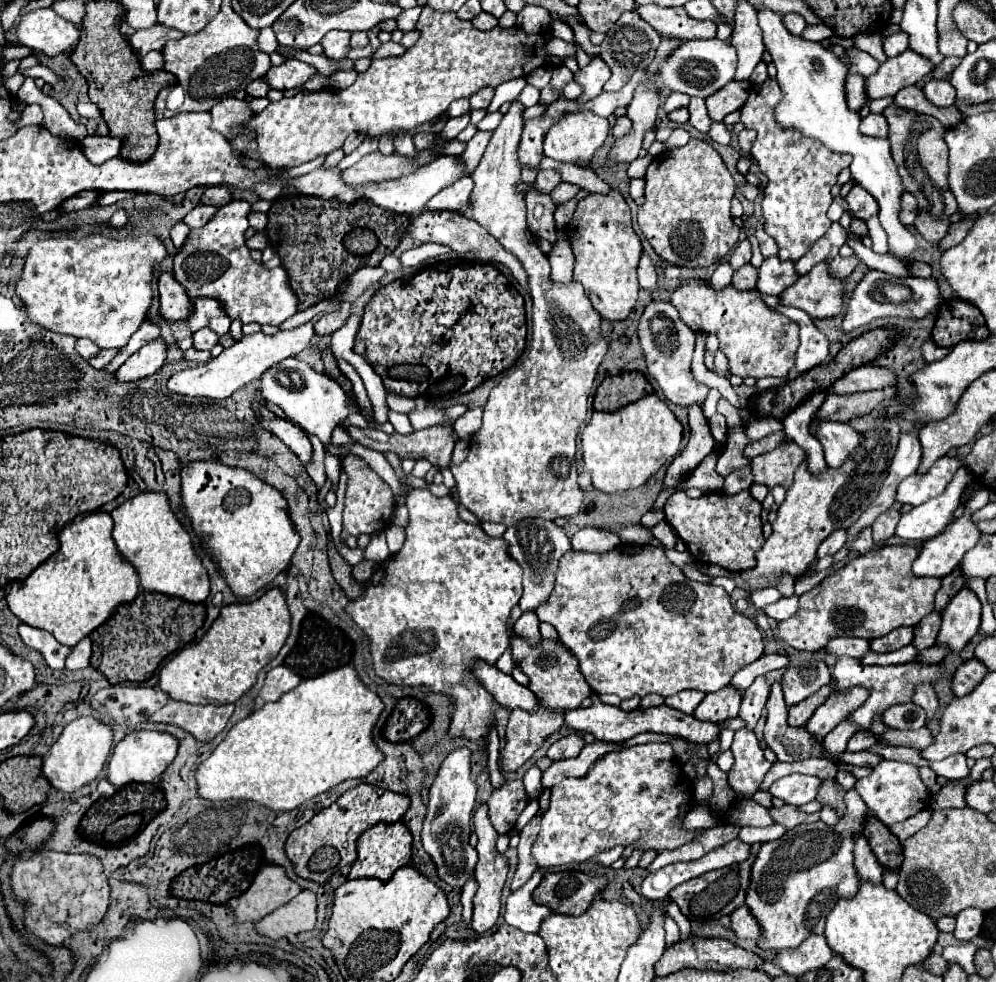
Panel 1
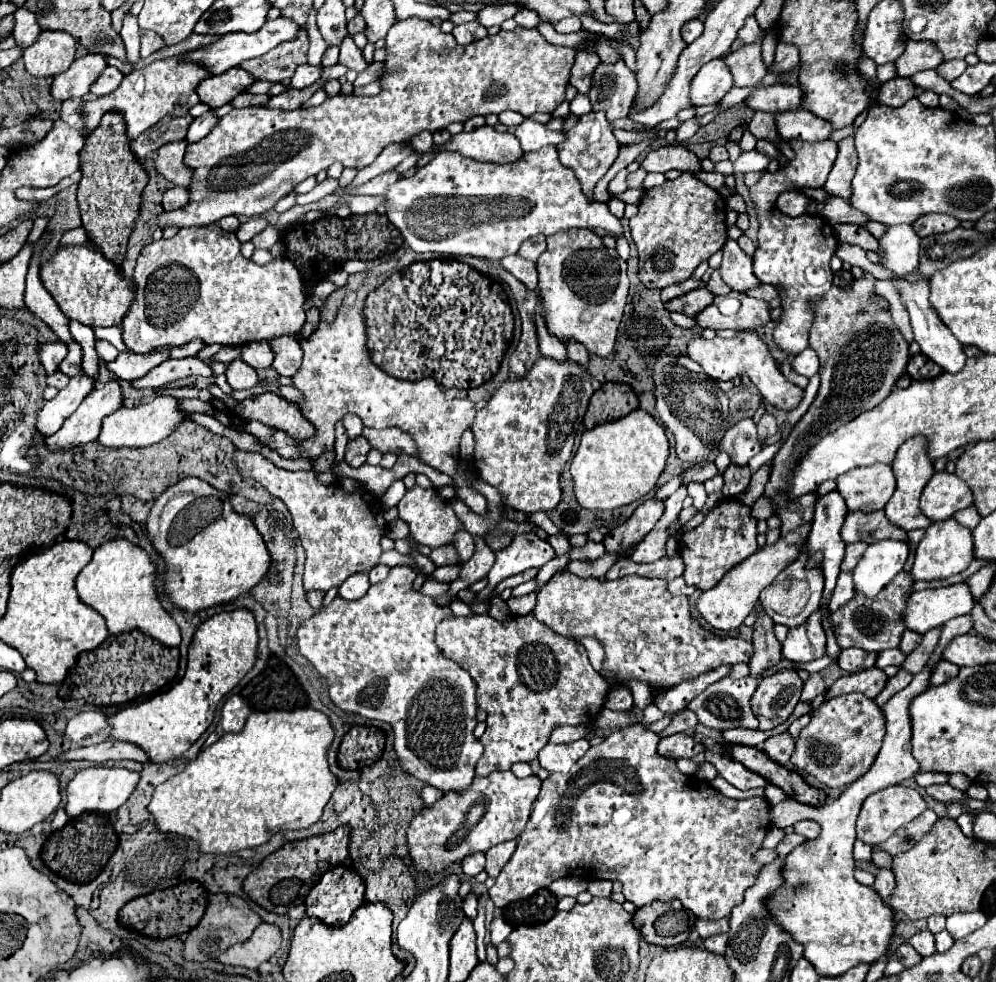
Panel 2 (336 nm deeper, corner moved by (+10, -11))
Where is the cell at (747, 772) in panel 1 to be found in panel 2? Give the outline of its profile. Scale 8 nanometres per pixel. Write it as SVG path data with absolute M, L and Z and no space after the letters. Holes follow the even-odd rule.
M629 725L623 727L619 731L613 731L609 737L603 739L603 743L589 747L587 755L581 757L571 771L567 773L551 773L541 787L541 793L537 797L537 801L533 803L531 809L531 817L529 823L525 825L525 831L519 835L519 843L517 849L513 853L513 857L507 861L507 865L501 869L495 885L489 889L489 897L493 899L495 907L503 909L505 905L519 901L519 899L527 899L529 895L533 895L535 891L549 887L553 881L561 879L561 877L583 877L587 881L593 879L609 879L609 881L621 881L623 883L623 895L627 901L635 903L635 907L643 907L651 901L673 901L679 899L683 901L683 905L687 909L691 909L697 917L701 919L723 919L731 915L731 909L739 903L743 903L743 893L747 891L747 887L751 887L755 883L755 875L759 873L761 865L753 861L753 853L757 849L761 849L761 841L769 829L769 803L761 797L753 797L753 799L745 799L745 801L737 801L737 799L729 799L725 795L721 795L719 791L715 791L707 781L699 781L697 777L687 777L683 775L673 759L665 759L663 755L657 755L657 743L659 743L659 735L645 729L643 725Z

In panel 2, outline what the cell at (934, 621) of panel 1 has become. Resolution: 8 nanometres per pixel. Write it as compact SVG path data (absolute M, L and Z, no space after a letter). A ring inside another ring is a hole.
M895 647L895 649L885 649L885 651L879 653L877 667L879 667L879 669L885 669L887 665L897 665L897 667L899 667L905 659L907 659L907 655L905 655L899 647Z

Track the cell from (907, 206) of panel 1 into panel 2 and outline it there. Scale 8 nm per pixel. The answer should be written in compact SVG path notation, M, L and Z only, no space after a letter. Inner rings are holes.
M929 213L929 215L923 215L921 219L917 219L913 223L913 229L919 237L927 237L931 233L945 233L945 231L951 231L959 225L959 221L951 215L939 215L939 213Z

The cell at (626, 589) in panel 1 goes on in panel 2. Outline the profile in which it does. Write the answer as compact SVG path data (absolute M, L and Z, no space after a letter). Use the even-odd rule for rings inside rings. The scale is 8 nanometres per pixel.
M561 571L551 577L547 585L537 593L535 609L531 611L537 621L549 625L555 633L567 639L593 637L605 649L603 669L611 671L617 685L629 689L631 681L647 683L653 689L671 689L685 679L697 679L703 673L709 673L721 665L749 663L753 655L753 645L739 637L717 635L699 625L699 621L689 611L689 599L679 595L671 595L667 591L665 579L647 579L639 575L627 575L615 581L599 581L595 577L583 579L571 571Z

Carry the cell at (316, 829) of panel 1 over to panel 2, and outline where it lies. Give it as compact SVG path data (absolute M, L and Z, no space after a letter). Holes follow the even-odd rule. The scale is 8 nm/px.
M339 827L335 831L323 833L323 835L315 835L309 839L301 839L301 841L293 841L293 843L285 843L279 851L267 855L263 859L263 863L245 879L245 891L249 893L249 897L253 901L257 901L261 907L275 911L275 913L287 913L289 905L275 905L269 899L269 891L275 883L289 879L289 877L297 877L301 879L305 885L309 885L313 879L321 877L329 867L335 865L349 865L343 861L349 861L349 839L351 839L351 829L349 827Z

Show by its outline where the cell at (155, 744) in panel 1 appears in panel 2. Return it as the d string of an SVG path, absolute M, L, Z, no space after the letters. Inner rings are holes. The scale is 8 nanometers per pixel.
M87 767L87 769L81 769L67 785L65 811L69 817L77 817L85 811L113 813L129 799L129 795L135 791L137 783L139 783L139 775L129 771L129 769L121 769L121 767Z

